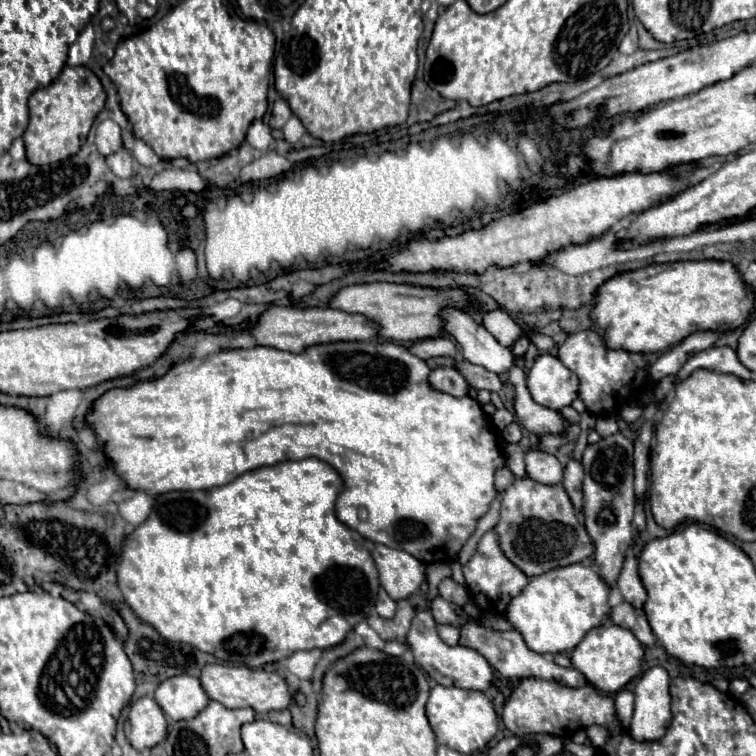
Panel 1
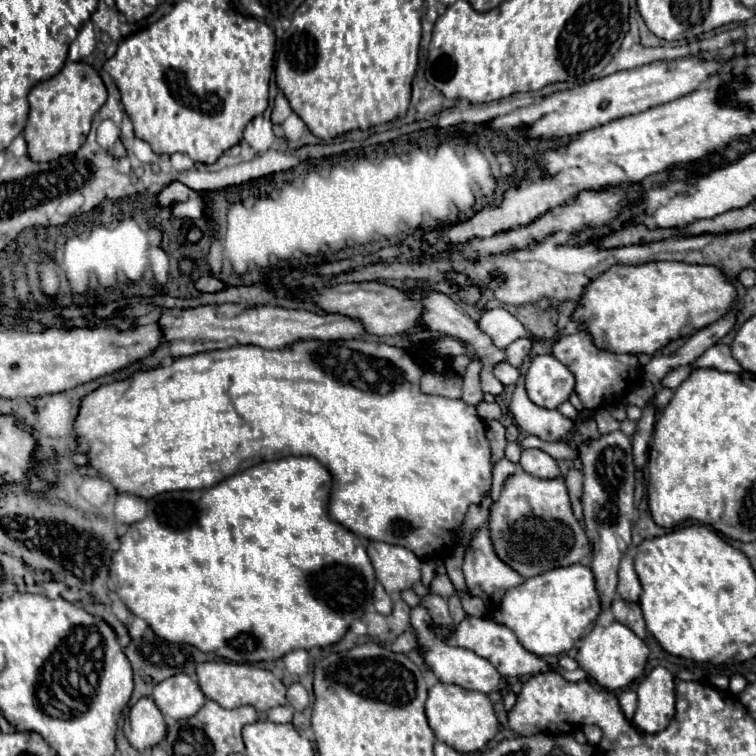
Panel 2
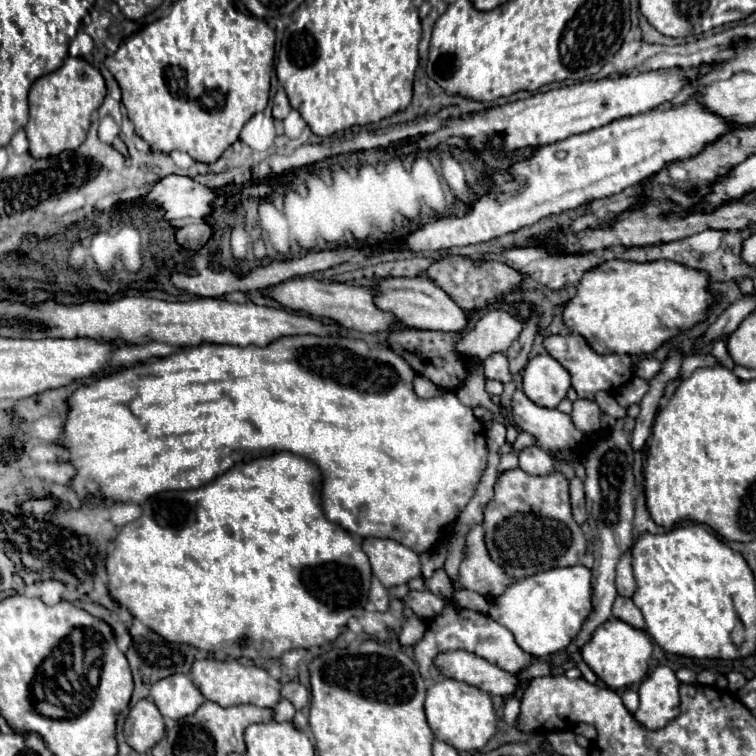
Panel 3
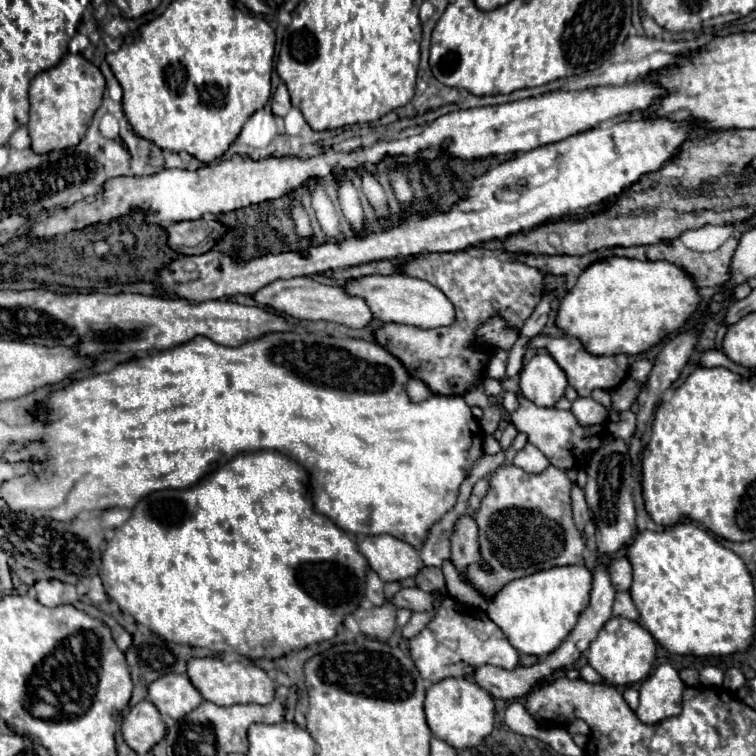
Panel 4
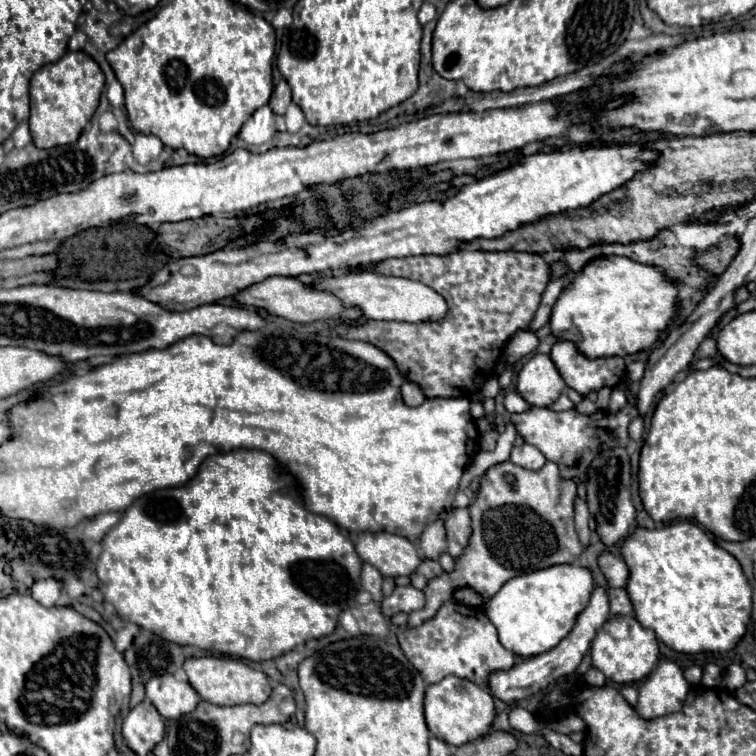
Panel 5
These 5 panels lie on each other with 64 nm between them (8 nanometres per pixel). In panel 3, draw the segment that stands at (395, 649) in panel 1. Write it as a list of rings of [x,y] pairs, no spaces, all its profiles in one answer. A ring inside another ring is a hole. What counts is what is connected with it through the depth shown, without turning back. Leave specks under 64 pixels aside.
[[[418,616],[408,618],[404,628],[402,628],[402,632],[400,632],[400,638],[398,638],[400,646],[404,646],[404,648],[406,646],[414,646],[424,636],[424,630],[426,630],[426,626],[424,626],[422,618],[418,618]]]

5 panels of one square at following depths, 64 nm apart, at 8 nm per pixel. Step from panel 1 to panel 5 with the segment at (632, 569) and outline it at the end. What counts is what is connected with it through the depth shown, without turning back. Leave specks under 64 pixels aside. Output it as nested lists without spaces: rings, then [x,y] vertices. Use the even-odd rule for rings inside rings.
[[[606,552],[598,558],[598,564],[600,564],[600,570],[604,572],[610,588],[624,588],[628,584],[628,566],[622,558]]]

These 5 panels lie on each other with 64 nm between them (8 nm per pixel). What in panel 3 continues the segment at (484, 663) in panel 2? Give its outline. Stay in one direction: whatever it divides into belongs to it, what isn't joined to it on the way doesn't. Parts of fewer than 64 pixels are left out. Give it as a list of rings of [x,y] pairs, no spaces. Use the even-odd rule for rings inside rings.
[[[464,650],[440,652],[434,658],[434,664],[446,678],[466,682],[492,696],[512,696],[518,686],[514,674],[508,674],[488,660]]]

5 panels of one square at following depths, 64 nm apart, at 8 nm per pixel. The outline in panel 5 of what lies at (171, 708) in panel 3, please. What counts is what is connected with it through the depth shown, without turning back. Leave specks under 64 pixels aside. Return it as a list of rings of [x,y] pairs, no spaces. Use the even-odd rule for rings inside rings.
[[[162,674],[146,684],[146,696],[164,718],[180,718],[192,712],[200,696],[186,680],[178,680],[172,674]]]

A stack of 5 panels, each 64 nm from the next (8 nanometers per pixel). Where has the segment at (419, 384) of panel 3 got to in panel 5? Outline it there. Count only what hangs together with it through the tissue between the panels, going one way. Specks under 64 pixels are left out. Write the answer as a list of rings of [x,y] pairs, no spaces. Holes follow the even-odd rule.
[[[408,380],[402,384],[402,396],[404,396],[404,402],[408,406],[420,406],[426,400],[424,392],[420,392],[420,386],[418,384],[412,384]]]

